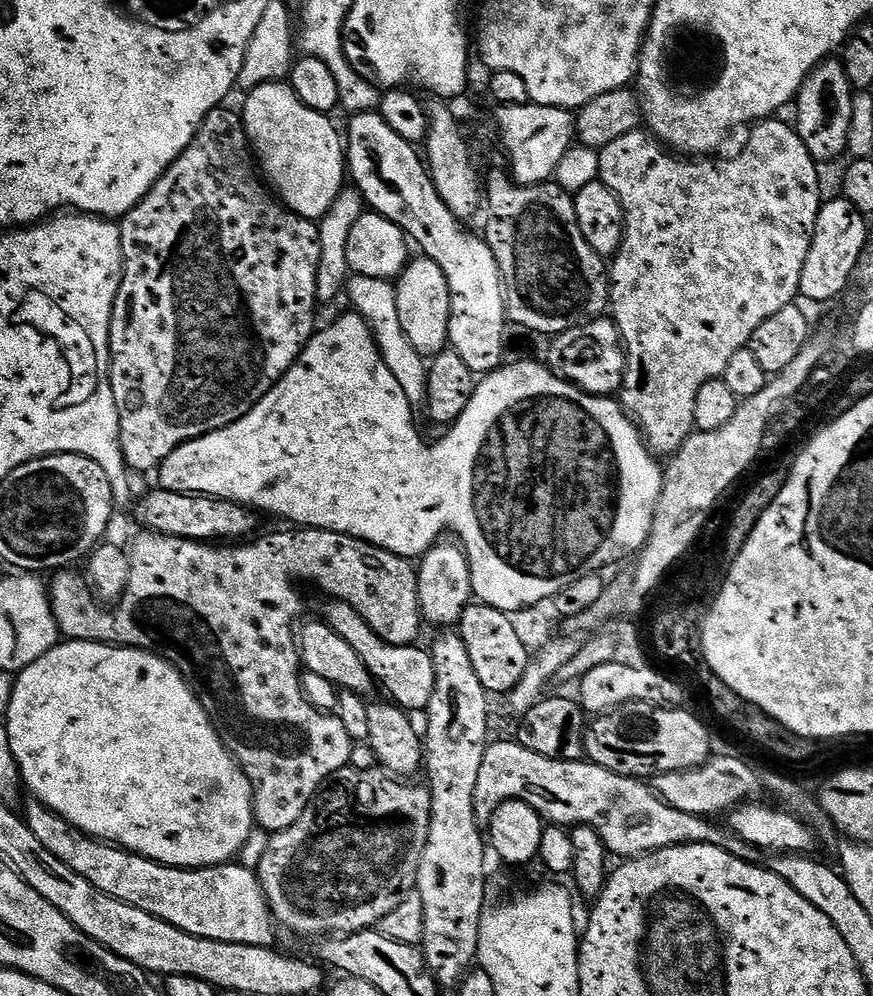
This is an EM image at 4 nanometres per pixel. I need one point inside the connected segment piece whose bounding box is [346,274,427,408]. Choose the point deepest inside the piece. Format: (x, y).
(374, 299)

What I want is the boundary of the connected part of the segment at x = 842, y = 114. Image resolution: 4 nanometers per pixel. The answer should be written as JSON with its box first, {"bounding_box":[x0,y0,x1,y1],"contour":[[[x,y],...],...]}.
{"bounding_box":[794,58,850,162],"contour":[[[836,58],[817,64],[804,80],[802,95],[798,100],[798,104],[801,104],[800,113],[794,119],[794,127],[817,162],[842,155],[848,144],[848,94],[850,87],[844,66]]]}

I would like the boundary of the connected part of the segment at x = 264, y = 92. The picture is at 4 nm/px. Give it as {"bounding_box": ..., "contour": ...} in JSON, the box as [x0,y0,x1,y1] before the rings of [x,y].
{"bounding_box":[242,83,346,221],"contour":[[[291,83],[263,84],[251,89],[245,96],[248,97],[244,100],[244,108],[242,107],[244,133],[248,135],[248,143],[258,161],[258,168],[263,179],[267,181],[271,191],[279,197],[288,211],[295,212],[297,216],[302,216],[305,220],[319,221],[330,209],[345,185],[346,144],[341,133],[340,136],[336,133],[335,126],[328,121],[331,119],[325,113],[303,104]]]}

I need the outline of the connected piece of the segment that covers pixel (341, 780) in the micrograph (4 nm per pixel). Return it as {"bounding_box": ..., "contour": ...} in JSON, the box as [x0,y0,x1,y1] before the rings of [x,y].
{"bounding_box":[256,766,432,939],"contour":[[[345,766],[339,772],[335,772],[327,781],[326,786],[321,787],[318,795],[315,797],[314,804],[316,808],[312,811],[306,811],[302,814],[300,823],[292,828],[287,828],[281,832],[275,833],[268,844],[268,849],[260,856],[260,866],[256,868],[257,876],[260,879],[260,887],[267,897],[271,915],[275,921],[288,928],[298,936],[318,936],[330,930],[335,939],[344,939],[352,936],[354,933],[371,931],[375,929],[380,920],[384,919],[386,914],[391,913],[391,905],[383,904],[380,899],[388,896],[391,892],[394,894],[401,891],[400,883],[404,879],[411,877],[415,873],[416,867],[420,865],[420,855],[424,849],[424,843],[428,841],[428,827],[432,817],[432,802],[420,788],[411,788],[408,784],[399,784],[401,782],[396,778],[389,778],[383,771],[378,772],[359,772],[353,766]]]}

